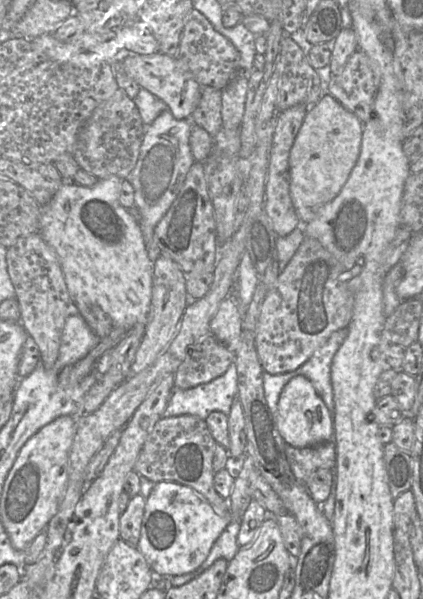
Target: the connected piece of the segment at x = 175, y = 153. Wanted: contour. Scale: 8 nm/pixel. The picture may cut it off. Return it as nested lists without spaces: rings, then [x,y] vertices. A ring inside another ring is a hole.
[[[145,88],[139,89],[134,99],[144,123],[144,135],[139,157],[133,170],[126,178],[134,189],[135,206],[139,210],[139,226],[145,241],[150,260],[154,263],[161,254],[154,240],[154,229],[177,197],[188,171],[195,162],[189,144],[191,129],[183,119],[169,116],[166,104]],[[153,121],[154,125],[147,126]]]

